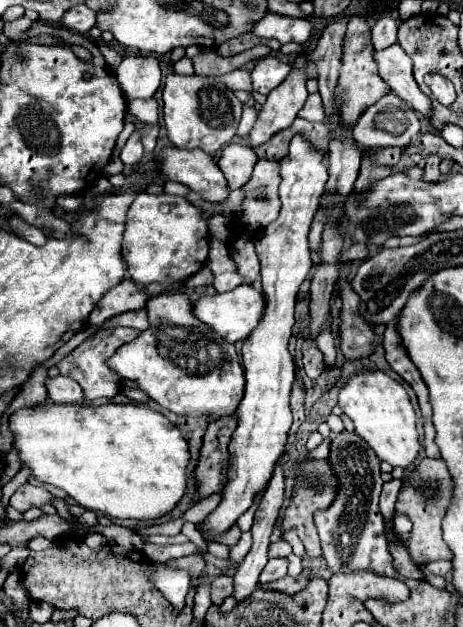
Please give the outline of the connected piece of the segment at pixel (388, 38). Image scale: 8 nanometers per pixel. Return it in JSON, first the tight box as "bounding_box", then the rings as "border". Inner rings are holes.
{"bounding_box":[371,17,397,49],"border":[[[381,17],[375,23],[375,29],[371,29],[371,37],[373,37],[373,45],[375,49],[387,49],[389,45],[397,43],[397,23],[393,17]]]}

